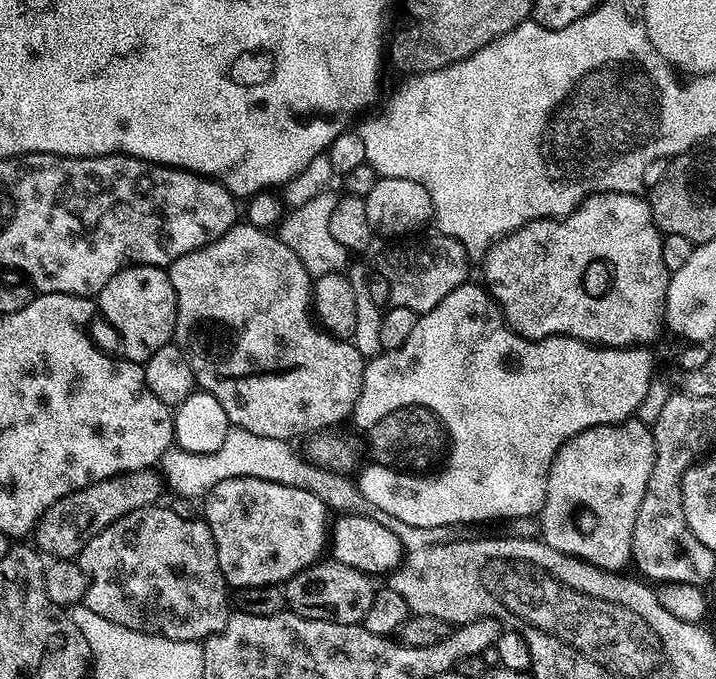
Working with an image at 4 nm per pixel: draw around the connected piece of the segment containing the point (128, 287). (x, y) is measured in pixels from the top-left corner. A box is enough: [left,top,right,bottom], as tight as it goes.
[98,264,176,365]

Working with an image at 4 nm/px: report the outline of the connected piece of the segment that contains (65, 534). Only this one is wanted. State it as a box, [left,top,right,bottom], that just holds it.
[34,468,162,560]

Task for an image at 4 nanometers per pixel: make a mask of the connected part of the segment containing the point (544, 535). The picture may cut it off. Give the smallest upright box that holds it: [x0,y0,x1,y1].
[540,419,656,572]

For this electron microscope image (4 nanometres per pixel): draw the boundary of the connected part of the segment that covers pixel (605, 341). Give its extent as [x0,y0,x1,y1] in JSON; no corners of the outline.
[483,192,670,348]

